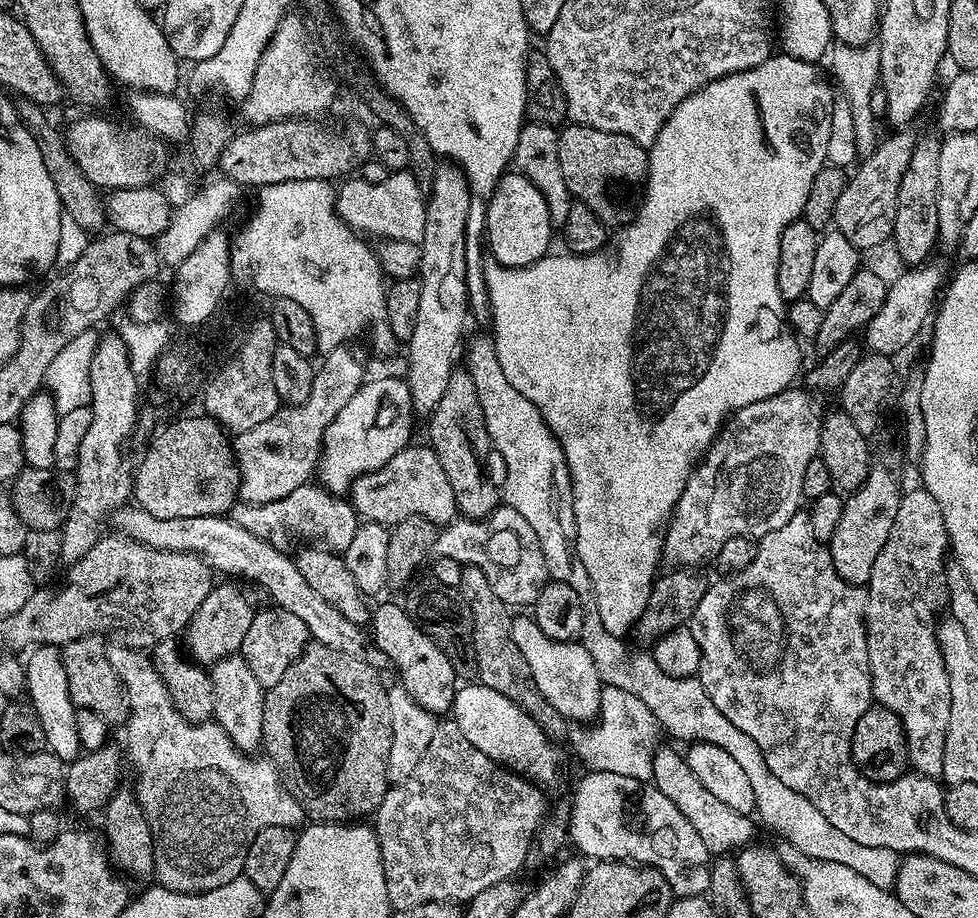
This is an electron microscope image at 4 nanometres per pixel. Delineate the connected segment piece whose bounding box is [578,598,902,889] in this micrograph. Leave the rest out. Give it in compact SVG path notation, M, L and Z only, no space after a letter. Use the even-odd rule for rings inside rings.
M591 598L584 600L584 621L578 640L584 644L587 653L593 658L603 683L626 690L644 702L665 733L668 731L674 739L684 740L683 742L722 746L722 750L726 750L726 754L730 754L730 758L734 758L734 762L738 762L738 766L742 766L742 771L746 773L746 778L754 789L756 812L764 819L766 827L781 832L787 843L810 858L850 866L850 870L870 878L870 882L874 882L874 886L879 888L891 889L895 885L902 859L901 853L886 850L882 846L862 846L862 842L854 842L854 838L846 838L842 830L830 826L830 822L826 822L822 810L818 810L814 802L790 790L786 782L774 778L770 766L766 766L762 750L758 750L758 742L754 742L750 734L742 734L742 730L738 730L738 726L734 726L734 722L730 722L730 718L726 718L726 714L722 714L722 710L718 710L718 706L710 702L710 694L706 694L699 678L671 676L666 674L666 670L662 670L662 666L658 666L655 655L648 653L647 656L644 653L647 651L644 650L631 652L623 644L625 641L621 637L610 634L610 630L602 626L596 602Z

